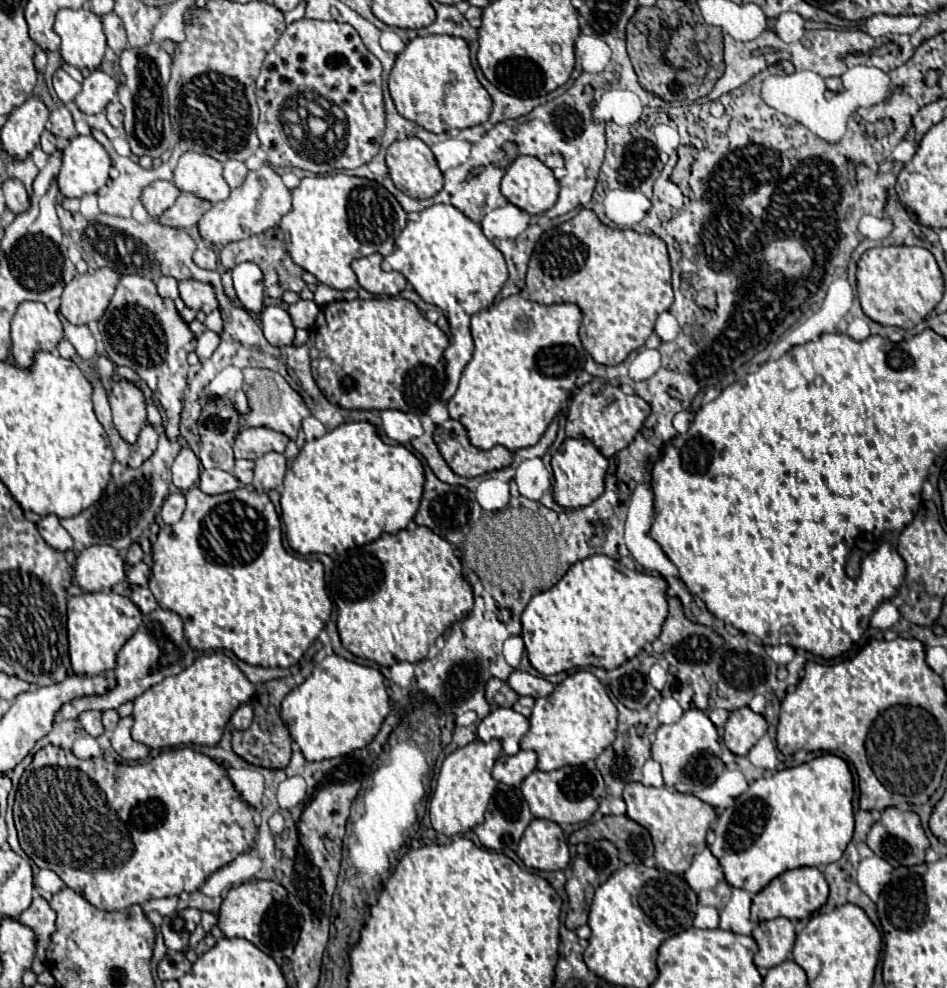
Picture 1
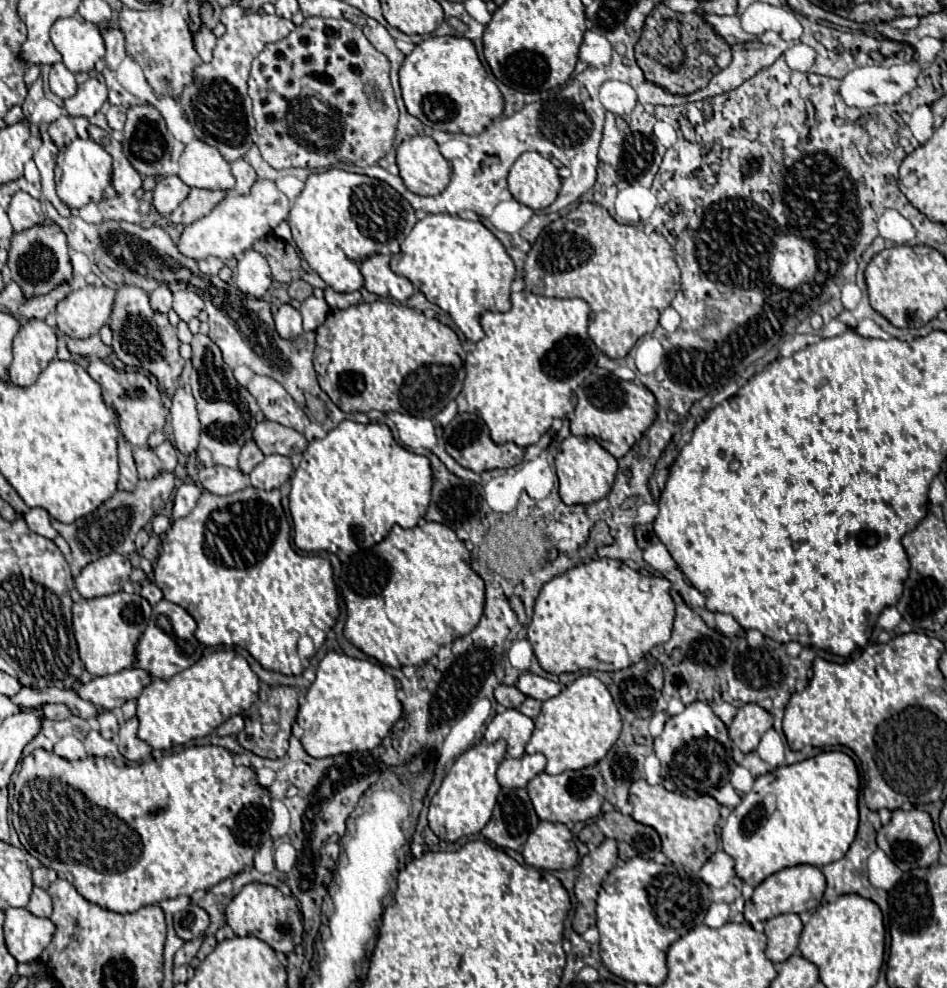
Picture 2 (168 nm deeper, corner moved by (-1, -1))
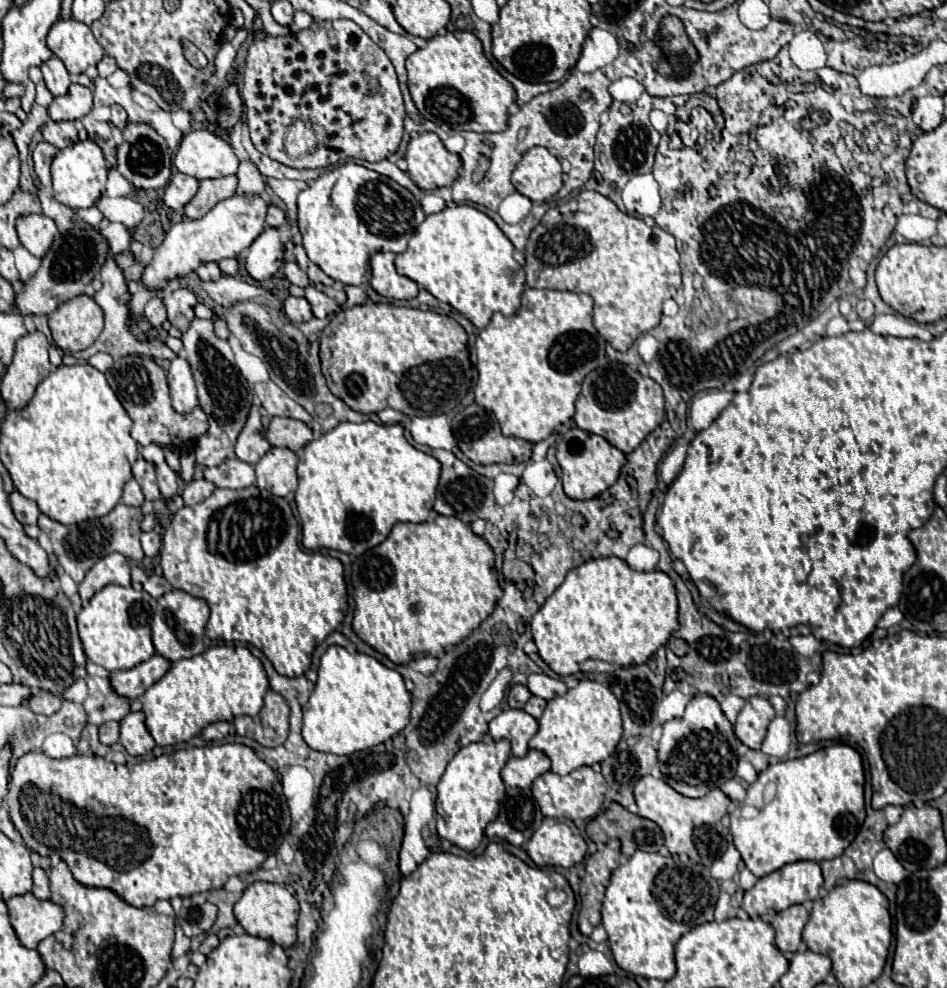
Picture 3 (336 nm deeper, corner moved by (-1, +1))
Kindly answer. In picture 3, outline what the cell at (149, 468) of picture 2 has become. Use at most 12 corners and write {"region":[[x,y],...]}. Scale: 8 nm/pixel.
{"region":[[139,457],[133,477],[141,485],[145,499],[161,497],[155,465]]}

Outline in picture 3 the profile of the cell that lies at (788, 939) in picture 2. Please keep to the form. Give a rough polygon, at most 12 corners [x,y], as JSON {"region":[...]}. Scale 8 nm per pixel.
{"region":[[793,905],[773,919],[781,953],[797,951],[809,913]]}

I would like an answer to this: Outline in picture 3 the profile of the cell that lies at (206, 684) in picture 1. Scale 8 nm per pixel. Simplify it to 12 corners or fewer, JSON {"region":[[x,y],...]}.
{"region":[[247,647],[171,663],[141,697],[159,747],[257,715],[269,681]]}

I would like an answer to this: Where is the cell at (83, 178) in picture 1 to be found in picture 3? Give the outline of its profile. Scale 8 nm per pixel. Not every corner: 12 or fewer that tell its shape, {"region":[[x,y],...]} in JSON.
{"region":[[85,139],[51,163],[53,197],[87,209],[105,191],[101,147]]}

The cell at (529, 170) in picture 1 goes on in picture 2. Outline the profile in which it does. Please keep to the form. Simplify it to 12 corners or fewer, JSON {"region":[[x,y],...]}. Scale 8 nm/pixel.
{"region":[[537,151],[509,171],[511,195],[533,211],[559,195],[557,167]]}

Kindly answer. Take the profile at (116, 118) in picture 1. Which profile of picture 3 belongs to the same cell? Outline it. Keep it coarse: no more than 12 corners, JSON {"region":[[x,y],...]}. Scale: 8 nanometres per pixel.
{"region":[[119,105],[111,107],[111,123],[119,129],[127,123],[127,113]]}

